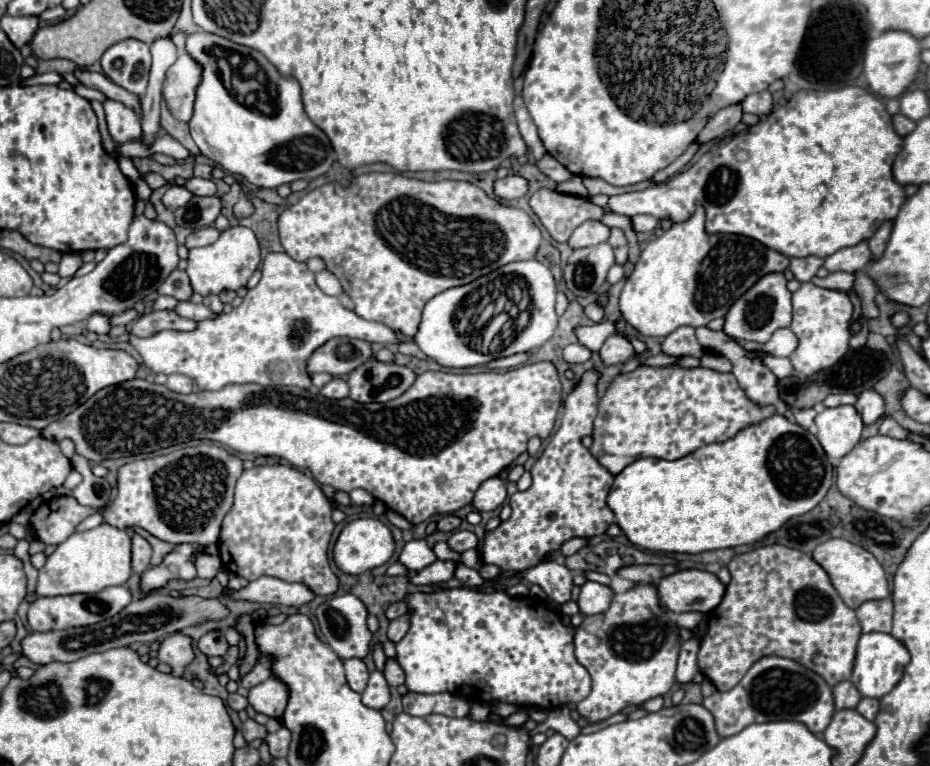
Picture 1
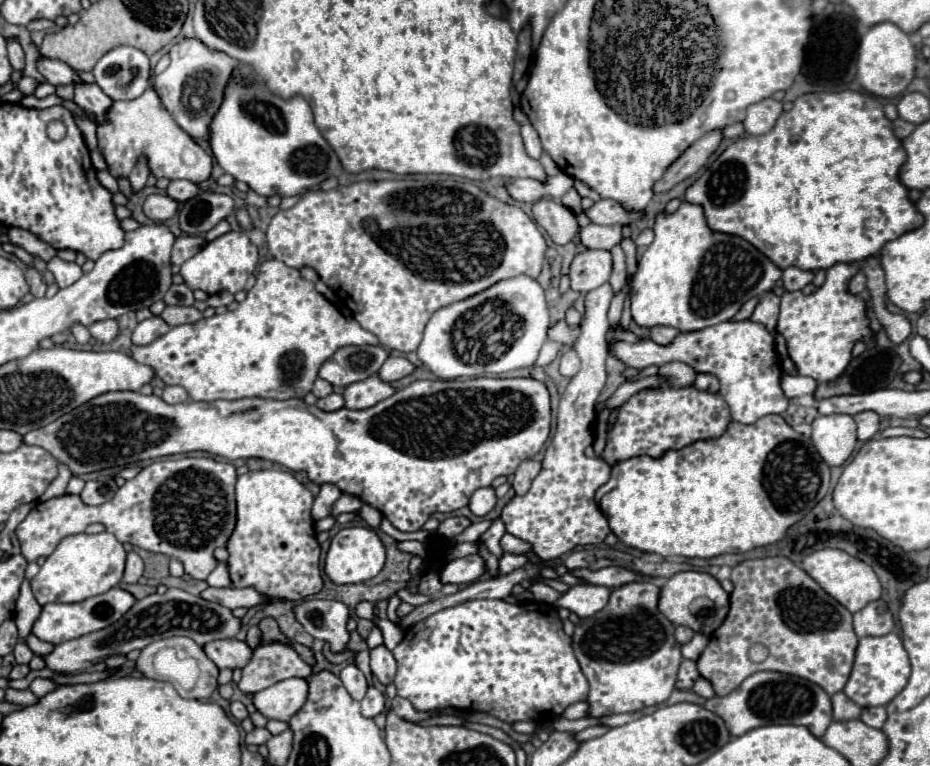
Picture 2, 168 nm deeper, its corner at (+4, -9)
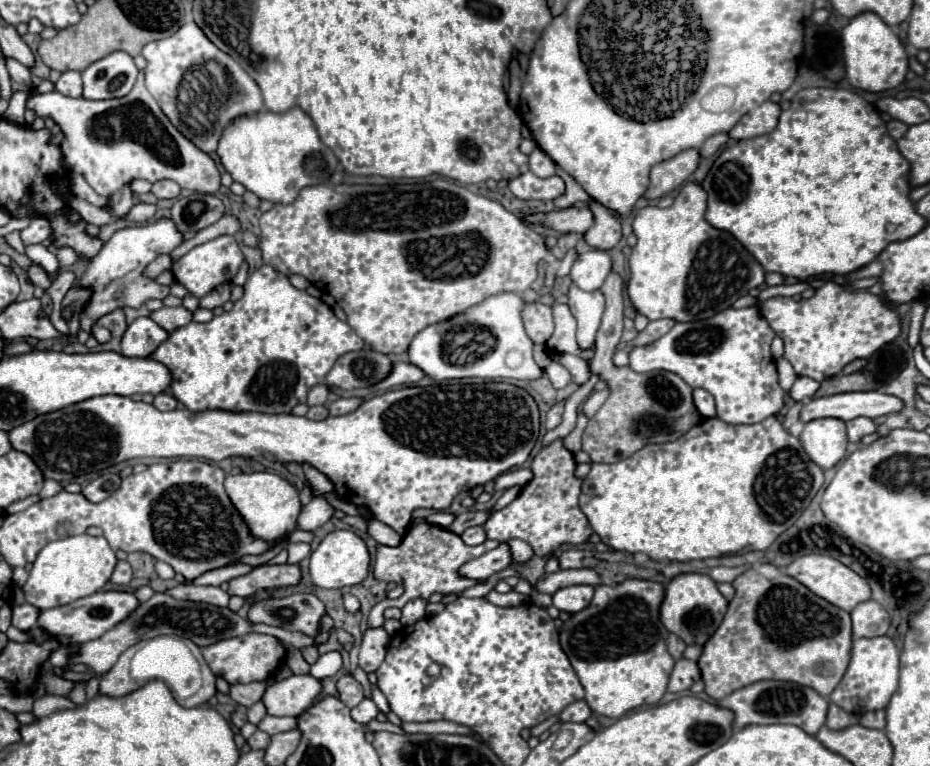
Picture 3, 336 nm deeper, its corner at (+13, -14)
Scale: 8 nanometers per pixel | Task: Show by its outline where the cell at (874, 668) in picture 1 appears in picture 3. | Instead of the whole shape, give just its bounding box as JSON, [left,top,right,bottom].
[829,636,899,714]

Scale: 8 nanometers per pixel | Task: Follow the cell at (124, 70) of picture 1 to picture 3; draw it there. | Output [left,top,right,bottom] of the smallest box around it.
[83,52,137,100]

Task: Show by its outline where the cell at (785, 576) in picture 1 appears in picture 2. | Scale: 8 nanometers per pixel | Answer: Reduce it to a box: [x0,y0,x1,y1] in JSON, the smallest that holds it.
[698,557,858,697]

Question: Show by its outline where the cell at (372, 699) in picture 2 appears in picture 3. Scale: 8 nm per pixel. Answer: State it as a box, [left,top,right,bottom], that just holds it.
[351,698,379,724]

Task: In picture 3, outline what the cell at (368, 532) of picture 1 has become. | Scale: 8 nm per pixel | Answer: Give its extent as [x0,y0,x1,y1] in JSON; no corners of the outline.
[309,530,369,588]

